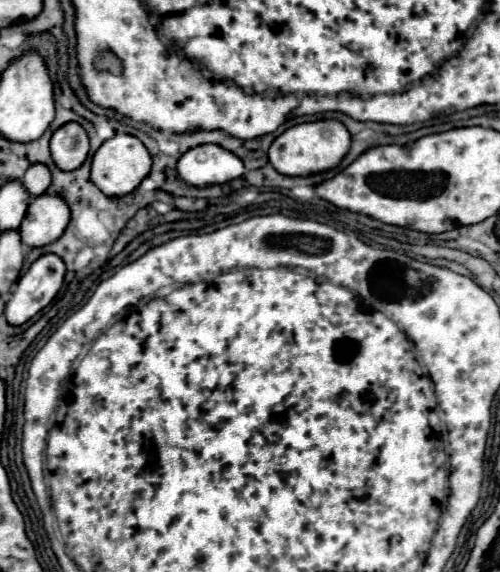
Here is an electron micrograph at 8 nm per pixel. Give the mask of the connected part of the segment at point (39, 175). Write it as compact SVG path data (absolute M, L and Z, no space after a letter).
M33 163L33 165L25 171L25 175L23 175L21 181L23 181L25 189L27 189L33 197L37 197L37 195L41 195L41 193L47 191L47 187L49 187L49 183L51 183L51 173L49 173L47 165L43 165L43 163Z

